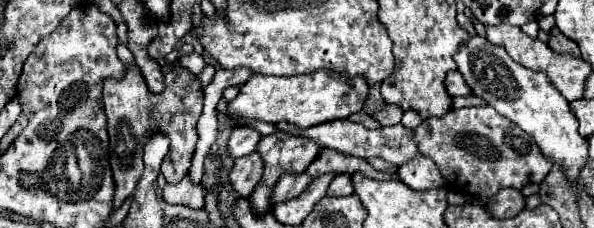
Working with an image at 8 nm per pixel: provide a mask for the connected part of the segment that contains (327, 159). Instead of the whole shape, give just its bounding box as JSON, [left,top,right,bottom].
[306,150,398,180]

